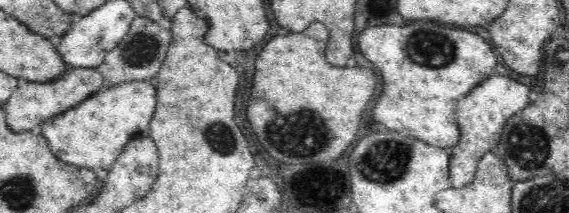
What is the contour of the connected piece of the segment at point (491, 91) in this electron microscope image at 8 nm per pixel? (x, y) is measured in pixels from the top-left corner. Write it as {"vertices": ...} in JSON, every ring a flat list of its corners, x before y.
{"vertices":[[492,75,492,79,484,81,482,85,472,89,468,97,456,105,457,125,460,127,460,140,448,150,449,174,451,186,455,188,468,186,474,179,476,168,483,153,494,151,495,145,500,139,505,121,517,111,524,109,533,97,530,87,516,83,512,79,506,79,502,75]]}

